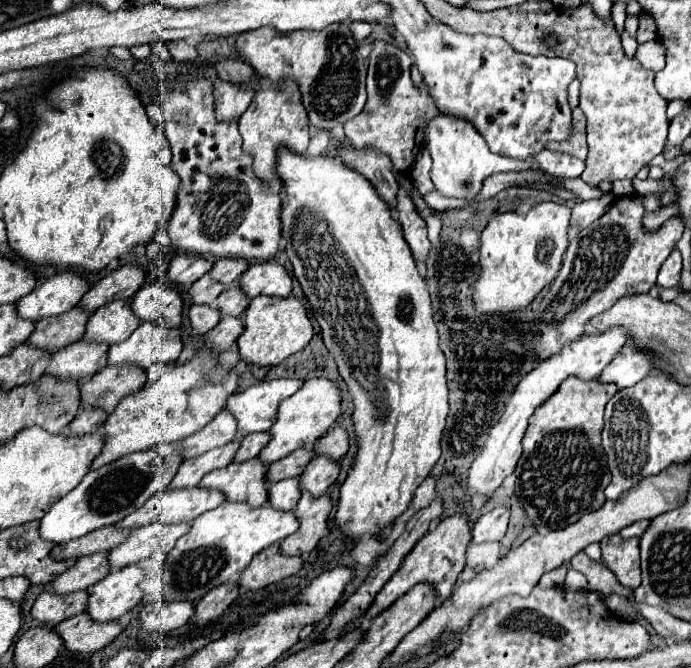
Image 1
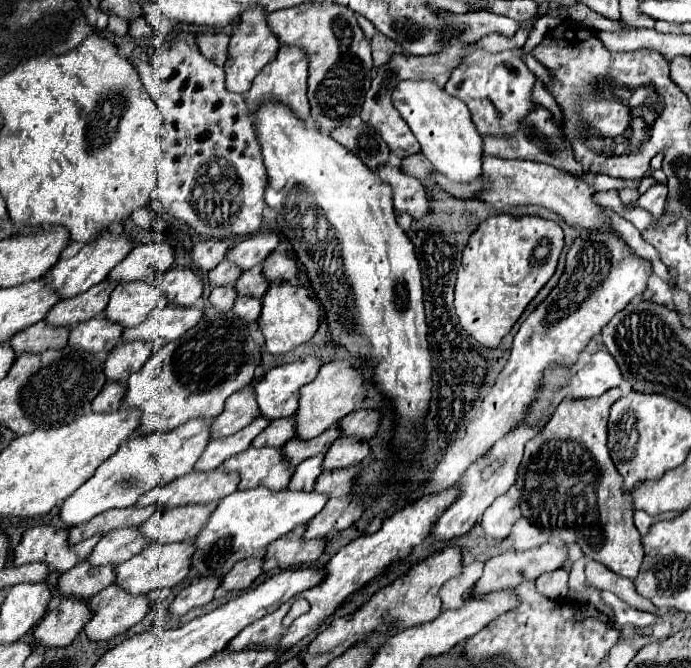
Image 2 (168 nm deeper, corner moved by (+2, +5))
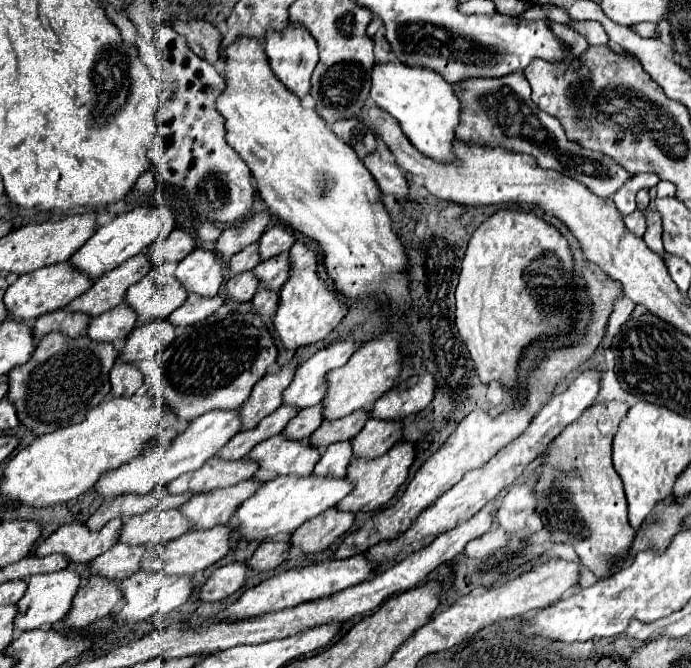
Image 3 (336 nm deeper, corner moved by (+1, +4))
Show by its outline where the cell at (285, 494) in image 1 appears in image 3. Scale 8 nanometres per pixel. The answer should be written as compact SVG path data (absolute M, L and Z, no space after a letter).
M340 441L326 447L322 453L318 465L314 467L314 475L332 475L332 477L344 477L346 469L352 461L352 441Z

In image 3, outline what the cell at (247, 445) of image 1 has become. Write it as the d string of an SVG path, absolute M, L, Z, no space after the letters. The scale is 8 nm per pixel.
M322 403L302 409L284 429L288 439L308 439L322 425Z

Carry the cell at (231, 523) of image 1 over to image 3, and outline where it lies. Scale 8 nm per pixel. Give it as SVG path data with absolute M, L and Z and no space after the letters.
M282 475L274 481L264 483L250 499L246 499L234 513L238 517L240 525L236 529L236 535L244 541L250 539L278 539L278 537L290 537L304 521L320 515L322 511L336 507L354 485L348 479L334 479L334 477L318 477L318 475Z

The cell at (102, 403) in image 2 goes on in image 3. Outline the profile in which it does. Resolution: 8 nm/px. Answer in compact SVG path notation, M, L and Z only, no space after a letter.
M118 363L110 371L112 395L134 395L142 387L142 373L136 365Z

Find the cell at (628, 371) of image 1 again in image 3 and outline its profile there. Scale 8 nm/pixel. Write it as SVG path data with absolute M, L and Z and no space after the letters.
M584 371L580 373L574 383L562 391L558 391L544 407L542 411L532 419L532 423L526 427L526 431L522 435L518 435L512 443L508 443L504 449L500 449L484 467L474 469L470 473L466 473L462 477L462 481L458 485L454 485L448 493L444 493L432 507L428 507L414 523L412 527L400 535L394 541L384 541L374 545L368 553L372 559L378 559L382 563L396 563L402 561L406 555L410 555L410 551L414 551L418 545L422 545L426 539L432 539L444 531L448 531L450 527L456 527L458 523L464 523L466 519L470 519L470 515L478 513L490 499L494 499L502 489L510 487L520 475L522 471L538 457L542 457L548 449L548 445L562 433L562 429L568 423L574 423L582 411L586 411L590 405L596 403L600 391L600 373L598 371Z

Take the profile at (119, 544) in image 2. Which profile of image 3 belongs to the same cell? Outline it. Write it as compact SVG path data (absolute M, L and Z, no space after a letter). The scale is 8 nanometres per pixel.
M154 509L126 519L120 541L128 545L166 545L190 531L190 523L182 519L178 509Z

